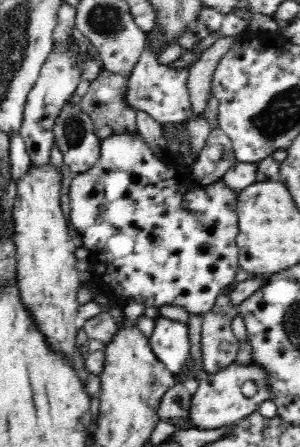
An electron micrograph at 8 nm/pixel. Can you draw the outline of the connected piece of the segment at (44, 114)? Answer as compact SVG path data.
M53 49L40 69L39 77L28 93L24 109L24 117L19 135L25 142L25 150L29 154L29 165L46 166L49 164L51 149L54 145L53 125L59 118L61 109L72 99L75 99L75 87L79 83L79 66L77 56L66 49Z

